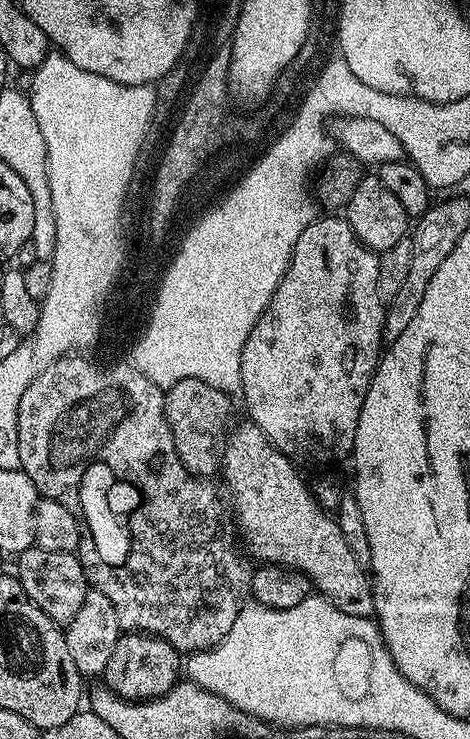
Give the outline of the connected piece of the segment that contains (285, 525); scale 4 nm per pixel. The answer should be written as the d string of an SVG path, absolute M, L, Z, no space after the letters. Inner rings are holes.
M245 422L234 428L227 433L222 445L222 477L224 476L224 484L228 487L227 499L234 513L235 527L242 537L243 547L248 547L257 556L257 561L281 564L306 574L313 589L334 606L338 606L342 614L354 614L354 618L375 617L376 607L369 573L365 565L360 564L358 558L354 558L346 538L342 538L342 530L336 525L335 515L317 502L315 491L310 484L308 488L307 482L300 477L301 469L268 441L257 424Z

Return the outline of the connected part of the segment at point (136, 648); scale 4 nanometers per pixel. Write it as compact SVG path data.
M124 632L114 645L110 659L102 675L103 687L108 688L121 700L139 702L141 700L156 700L162 694L166 694L182 676L182 653L174 646L170 646L168 640L160 636L151 636L148 632Z

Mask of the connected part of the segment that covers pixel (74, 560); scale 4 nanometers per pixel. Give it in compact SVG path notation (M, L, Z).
M33 546L19 553L15 560L14 575L34 606L38 606L38 610L42 610L42 614L46 614L56 624L66 626L72 622L90 589L79 555L76 552L42 550Z

